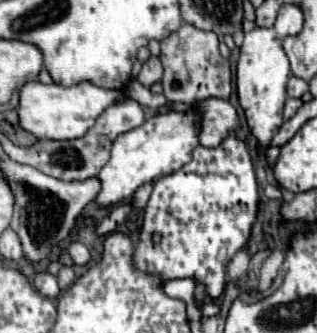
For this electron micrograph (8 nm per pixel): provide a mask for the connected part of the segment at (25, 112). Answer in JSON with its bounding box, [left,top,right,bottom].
[19,81,123,139]

